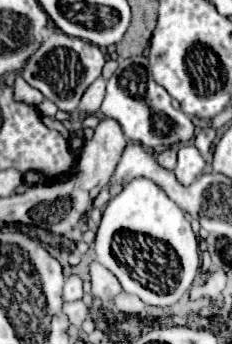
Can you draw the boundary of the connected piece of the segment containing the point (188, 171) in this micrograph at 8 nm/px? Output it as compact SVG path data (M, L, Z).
M193 144L179 148L175 176L183 186L189 186L193 180L197 180L203 172L203 166L205 166L205 160Z

